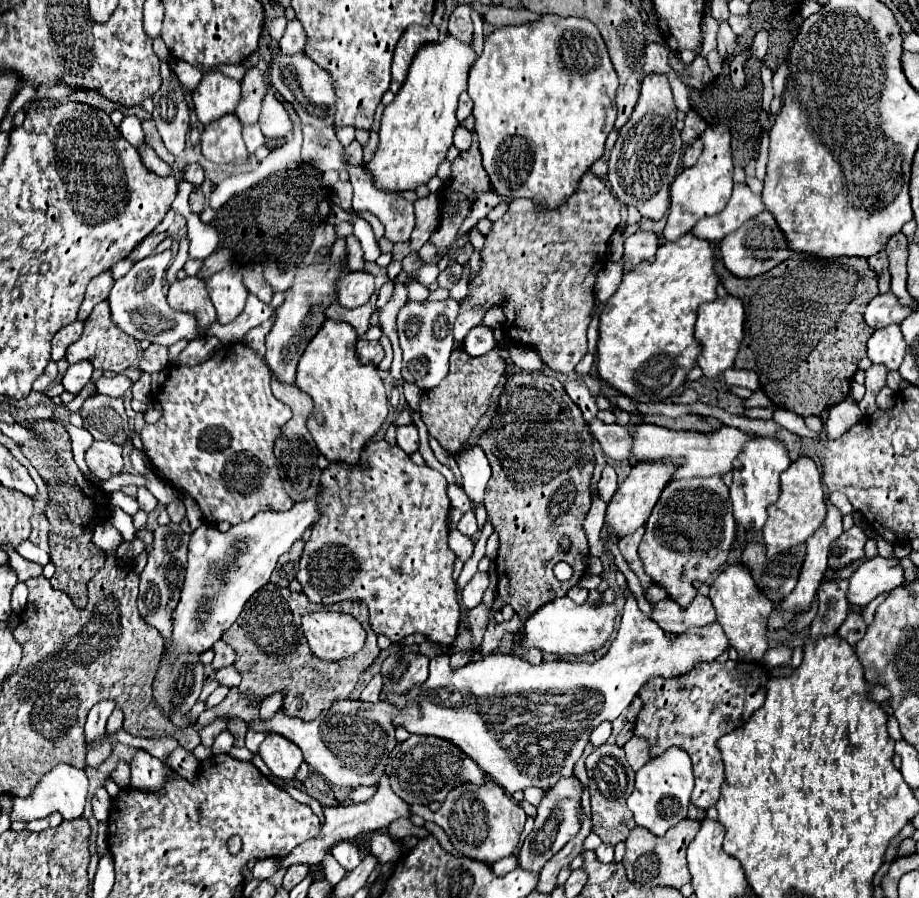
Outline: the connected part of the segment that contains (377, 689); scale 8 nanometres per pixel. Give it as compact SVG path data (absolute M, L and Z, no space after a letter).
M377 674L368 683L366 688L360 694L360 700L376 703L380 701L380 693L382 690L383 680L381 674Z

